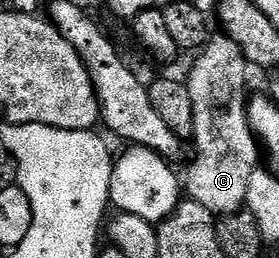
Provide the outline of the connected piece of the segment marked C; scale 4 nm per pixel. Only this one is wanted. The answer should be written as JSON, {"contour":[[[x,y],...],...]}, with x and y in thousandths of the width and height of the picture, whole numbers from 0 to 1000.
{"contour":[[[778,128],[753,147],[749,163],[703,202],[692,244],[692,264],[677,275],[677,306],[670,302],[670,333],[685,360],[685,407],[699,422],[699,500],[692,504],[692,535],[685,566],[692,566],[692,636],[677,647],[677,682],[659,682],[656,725],[670,744],[674,767],[695,771],[713,795],[728,795],[763,829],[767,841],[796,833],[839,833],[846,818],[867,814],[878,802],[878,767],[885,764],[885,702],[900,686],[900,671],[925,659],[928,632],[921,632],[921,585],[928,601],[928,547],[907,519],[900,484],[892,481],[892,419],[885,411],[885,364],[878,349],[892,337],[892,275],[900,279],[900,252],[878,229],[878,213],[864,198],[857,174],[842,174],[842,159],[828,159],[799,128]]]}

